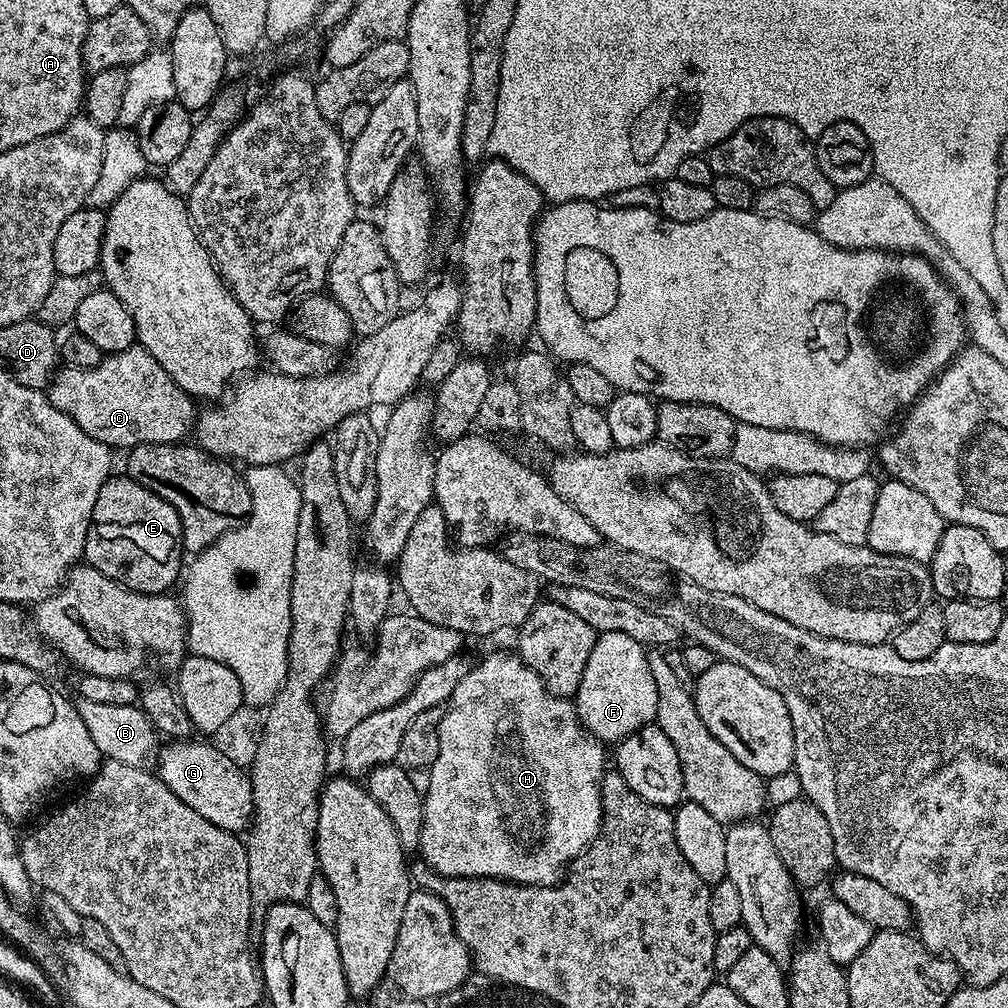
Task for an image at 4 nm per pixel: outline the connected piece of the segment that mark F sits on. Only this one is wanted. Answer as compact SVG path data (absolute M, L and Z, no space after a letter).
M599 633L594 642L594 650L590 650L586 670L582 670L582 682L576 691L574 703L584 731L608 746L615 746L639 728L651 725L658 710L658 686L654 686L654 674L648 665L645 645L634 642L634 638L629 638L626 634Z

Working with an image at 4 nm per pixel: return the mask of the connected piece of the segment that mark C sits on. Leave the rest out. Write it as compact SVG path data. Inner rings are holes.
M139 346L105 355L93 368L61 367L53 375L46 395L53 406L62 410L62 414L78 422L80 429L90 434L90 438L107 444L112 450L131 450L140 444L179 444L187 441L196 427L198 408L195 408L193 397L181 390L170 374L154 362L152 355Z

